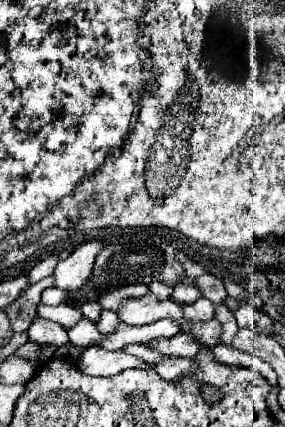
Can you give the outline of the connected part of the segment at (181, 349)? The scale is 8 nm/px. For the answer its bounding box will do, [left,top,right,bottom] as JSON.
[148,332,200,358]

